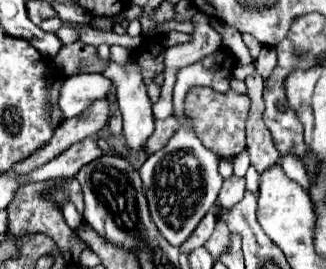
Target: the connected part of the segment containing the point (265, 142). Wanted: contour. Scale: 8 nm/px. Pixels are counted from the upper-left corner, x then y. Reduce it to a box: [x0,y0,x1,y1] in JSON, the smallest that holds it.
[246,75,280,173]

